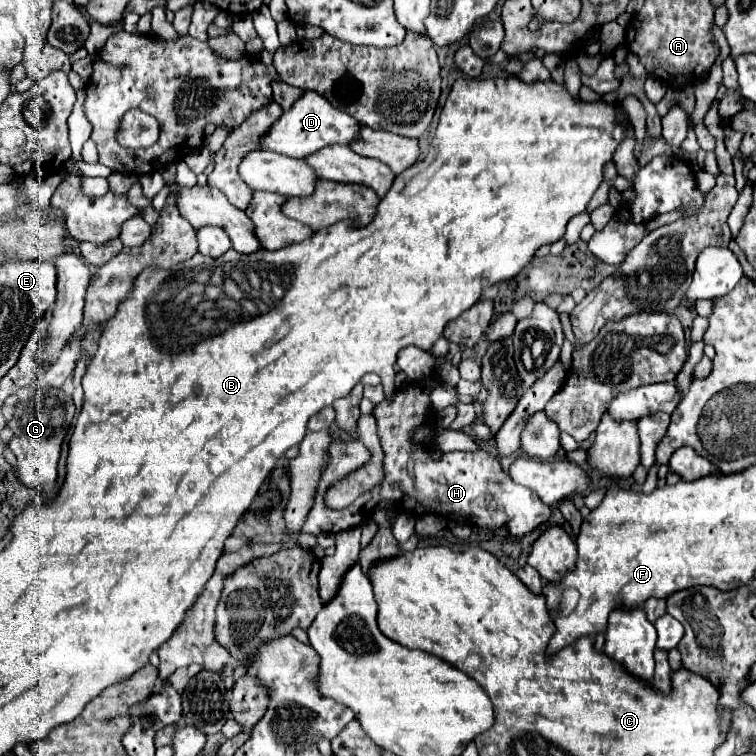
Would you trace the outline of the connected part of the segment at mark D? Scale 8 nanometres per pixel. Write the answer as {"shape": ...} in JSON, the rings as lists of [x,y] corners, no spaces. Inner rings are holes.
{"shape":[[[305,91],[281,117],[267,129],[265,135],[259,137],[259,149],[269,149],[289,157],[303,157],[311,155],[313,151],[333,145],[333,143],[351,143],[357,139],[357,121],[351,119],[347,113],[337,111],[323,95],[315,91]]]}

